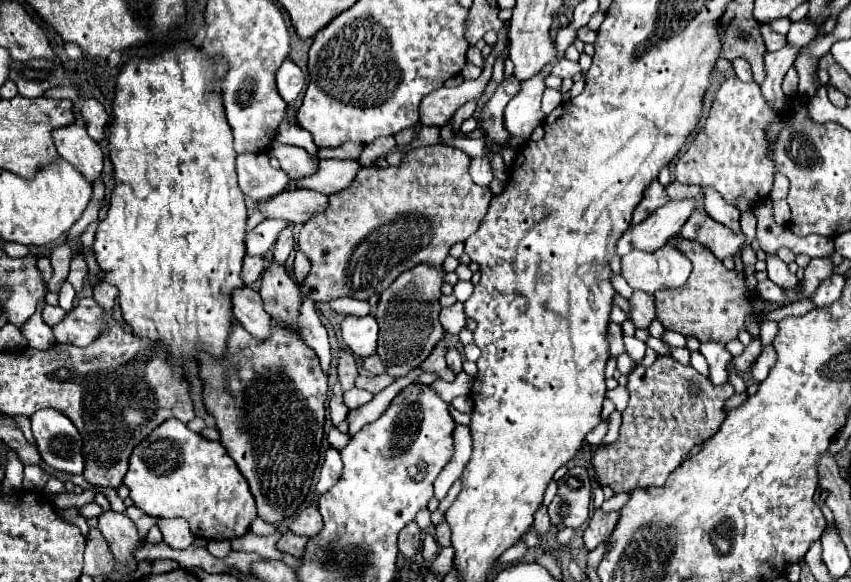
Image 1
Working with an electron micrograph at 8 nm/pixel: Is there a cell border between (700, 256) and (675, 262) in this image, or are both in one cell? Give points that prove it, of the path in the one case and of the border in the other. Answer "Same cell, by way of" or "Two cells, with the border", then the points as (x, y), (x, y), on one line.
Two cells, with the border (654, 294), (662, 289), (683, 287), (691, 275), (693, 269), (692, 262), (677, 246), (677, 242), (681, 238)

